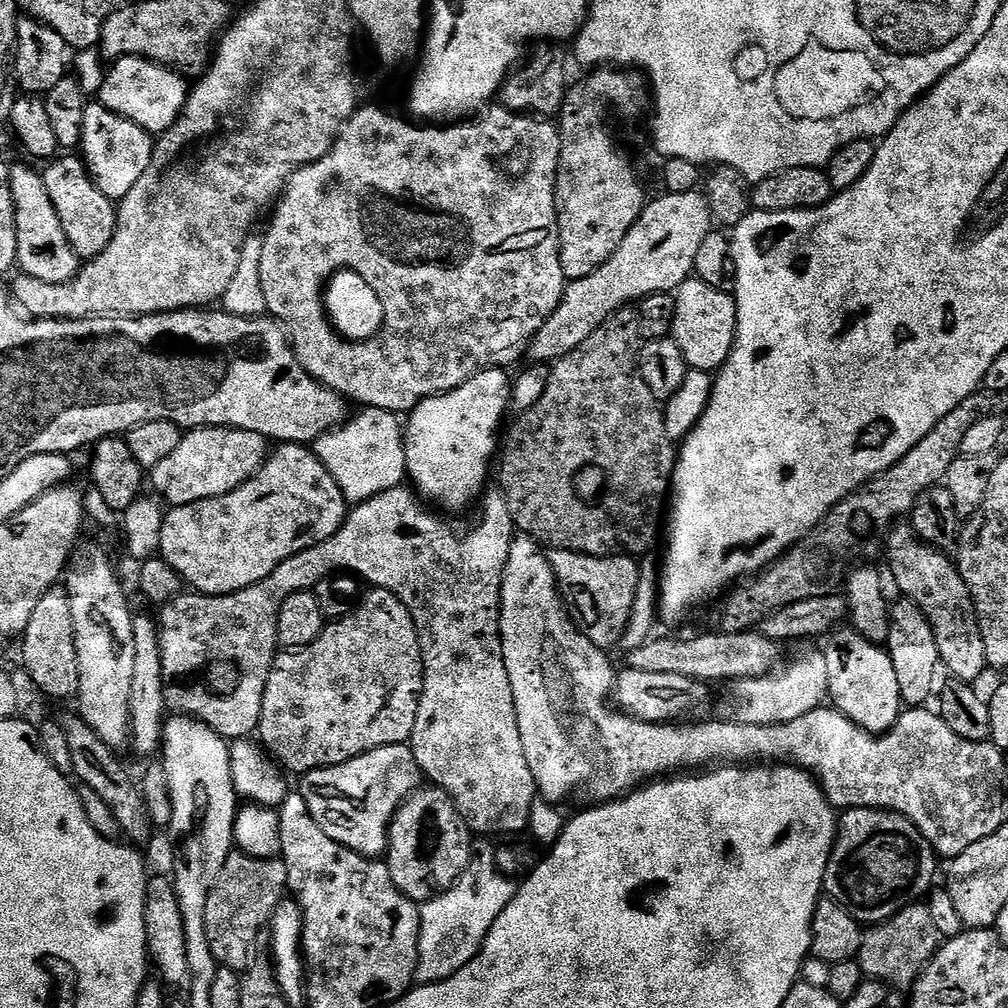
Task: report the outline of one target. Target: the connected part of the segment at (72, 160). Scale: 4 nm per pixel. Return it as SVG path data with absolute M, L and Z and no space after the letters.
M57 155L51 162L43 165L42 175L46 195L54 204L58 222L62 224L62 230L74 254L84 262L96 259L102 254L102 250L106 250L106 246L110 246L110 238L114 238L117 205L106 198L106 194L98 190L98 186L94 186L92 175L79 155Z

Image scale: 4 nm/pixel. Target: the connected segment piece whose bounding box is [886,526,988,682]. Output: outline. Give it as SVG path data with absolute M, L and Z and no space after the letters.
M897 526L888 533L886 557L892 580L903 595L920 607L922 614L934 630L938 642L941 665L948 667L948 676L965 682L976 682L986 672L986 646L982 643L982 630L978 626L976 607L970 590L956 567L953 557L941 549L924 543L911 527Z

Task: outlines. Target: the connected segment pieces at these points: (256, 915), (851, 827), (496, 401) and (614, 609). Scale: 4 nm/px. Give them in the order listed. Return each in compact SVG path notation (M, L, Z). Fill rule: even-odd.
M239 850L233 851L226 858L226 866L222 866L222 874L218 874L218 882L214 882L210 898L206 898L206 934L217 965L243 973L254 963L252 951L256 948L255 940L259 938L263 928L265 931L271 925L272 915L285 899L287 887L286 870L279 859L259 860Z
M849 808L839 817L836 826L836 841L832 843L832 853L828 855L823 891L827 899L843 906L861 925L885 924L903 908L923 901L931 893L937 883L936 863L938 857L932 845L916 829L914 822L902 814L881 808Z
M487 368L462 386L424 400L407 417L404 428L407 479L425 501L433 500L437 509L445 508L440 509L445 513L475 505L485 491L488 463L491 460L493 463L498 452L496 431L504 420L504 411L507 413L510 408L508 374L499 368Z
M552 550L547 553L547 559L552 567L552 573L560 589L560 599L572 621L590 642L594 642L605 650L615 649L620 643L622 634L630 622L630 610L634 606L634 594L640 581L640 564L630 556L583 556L577 552Z

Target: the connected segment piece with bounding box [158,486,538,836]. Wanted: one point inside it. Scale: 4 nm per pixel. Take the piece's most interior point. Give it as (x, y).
(216, 652)

